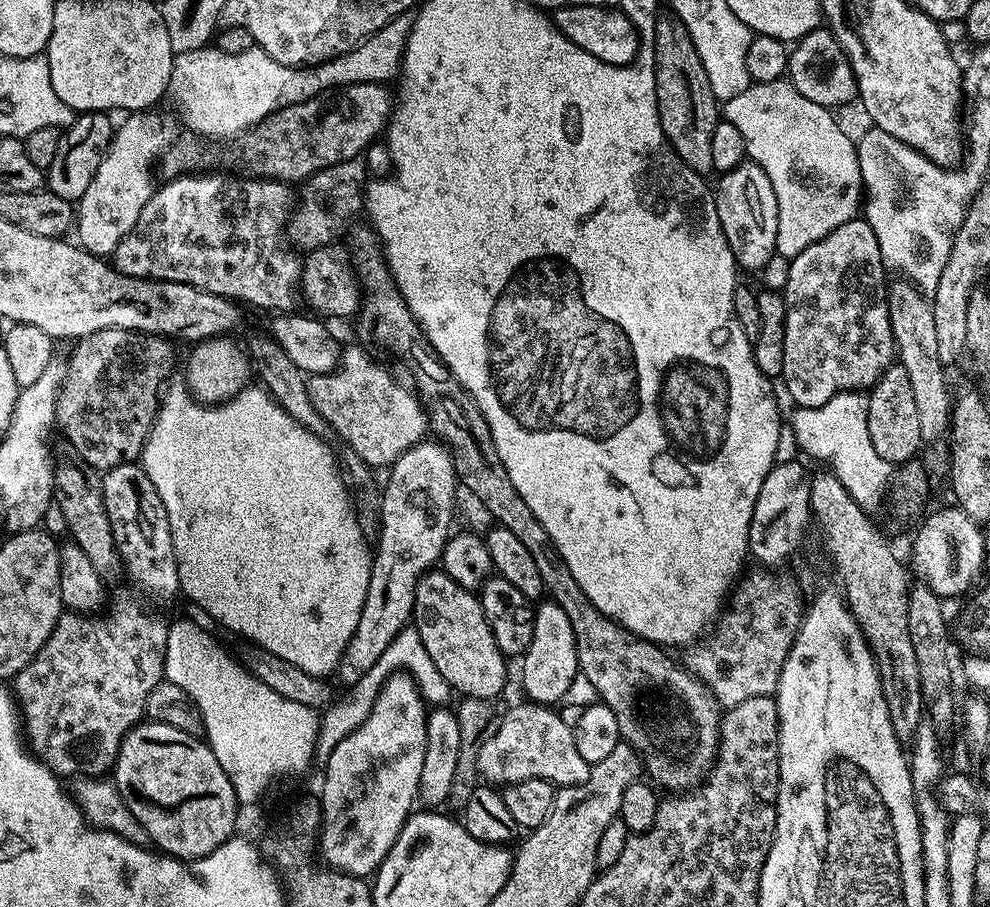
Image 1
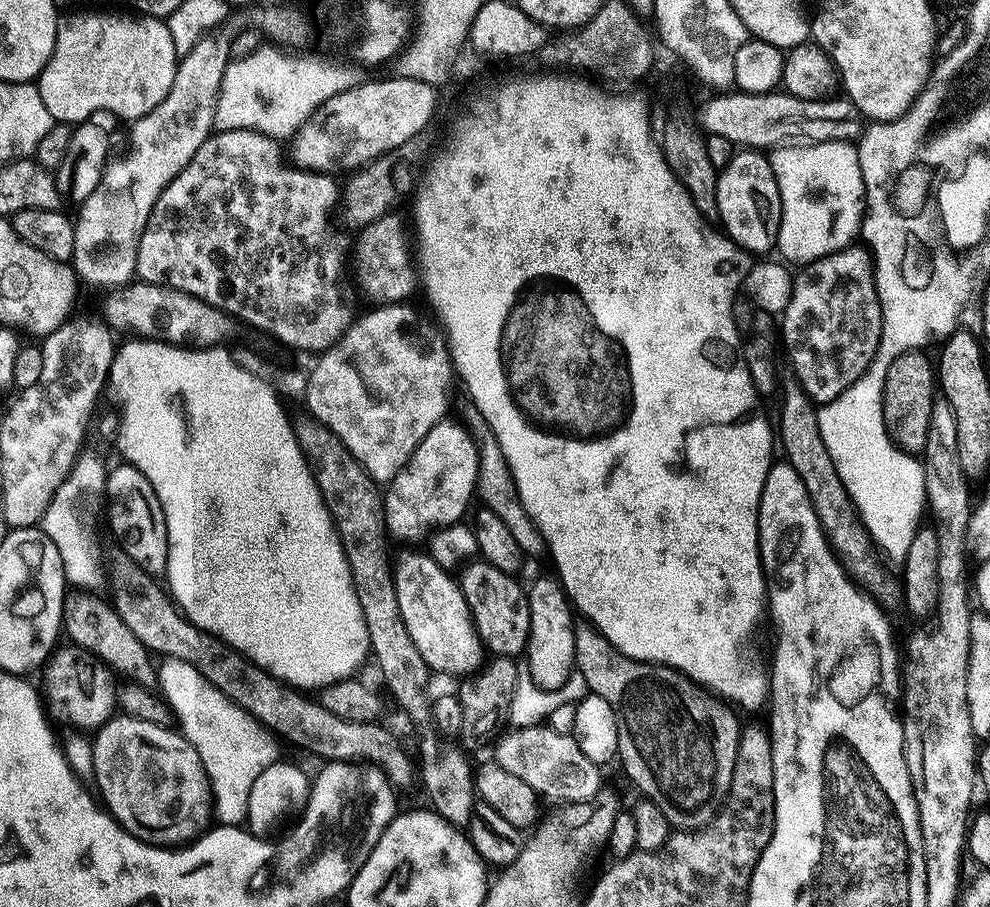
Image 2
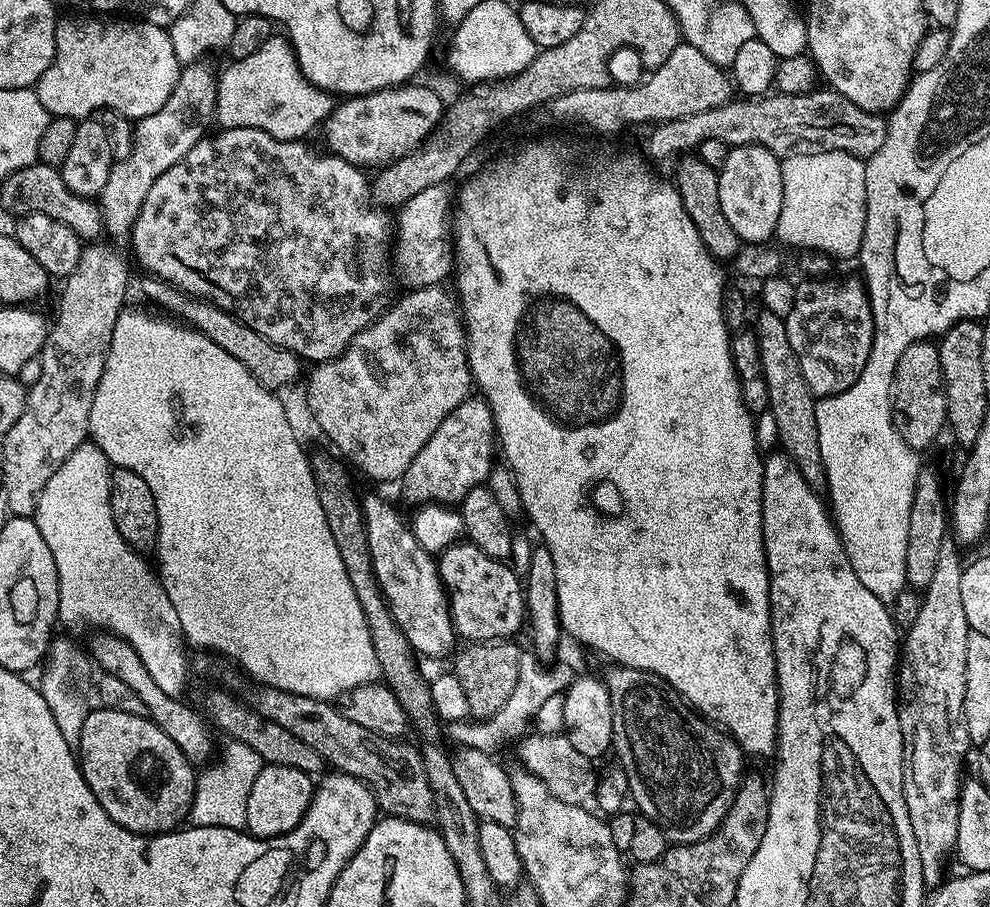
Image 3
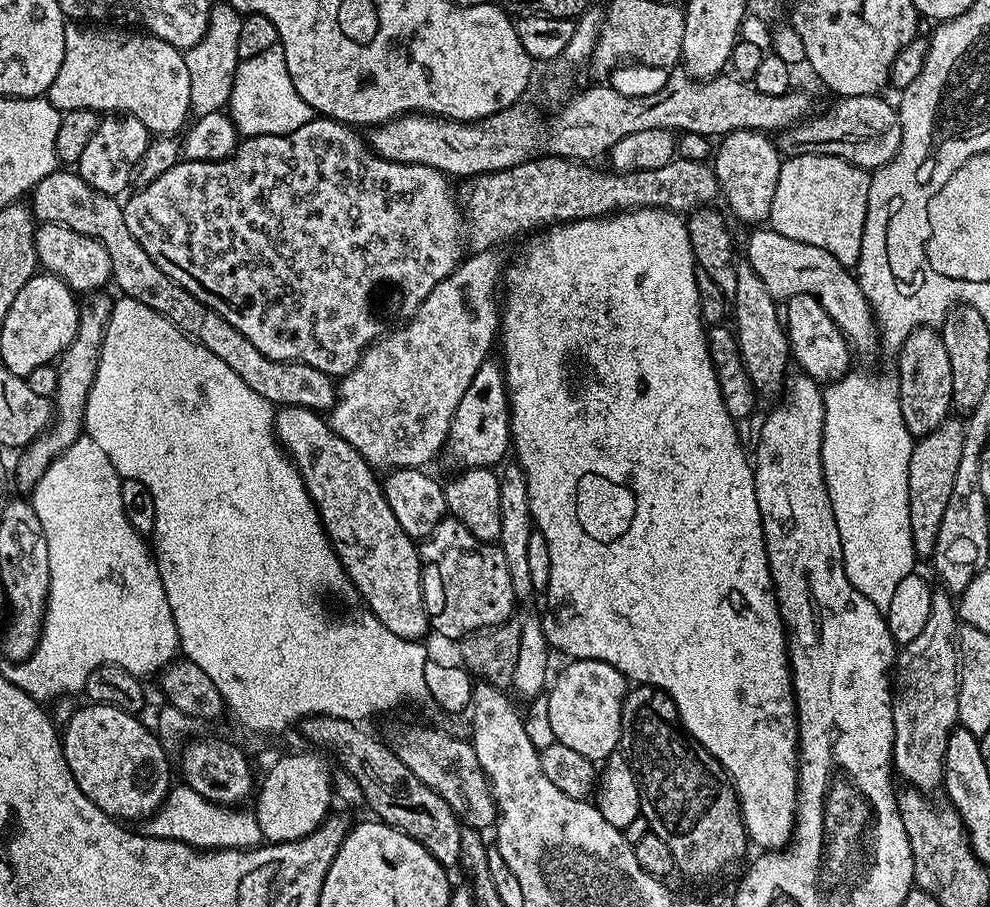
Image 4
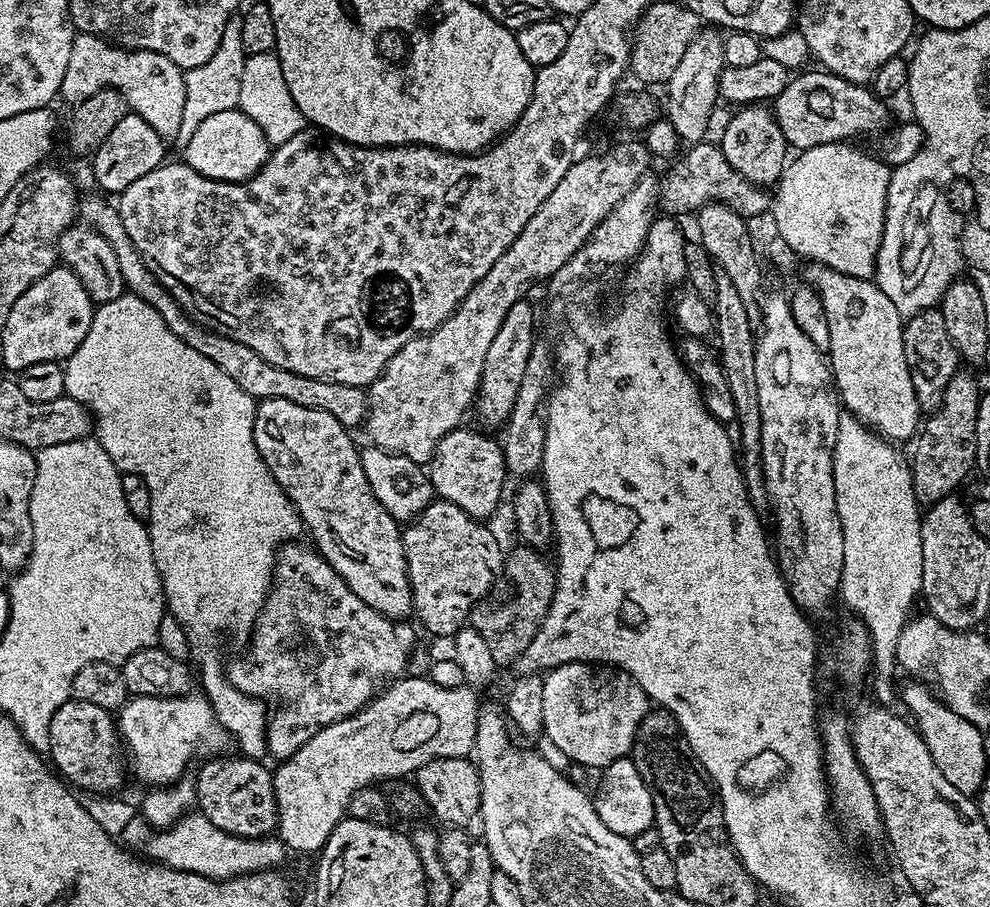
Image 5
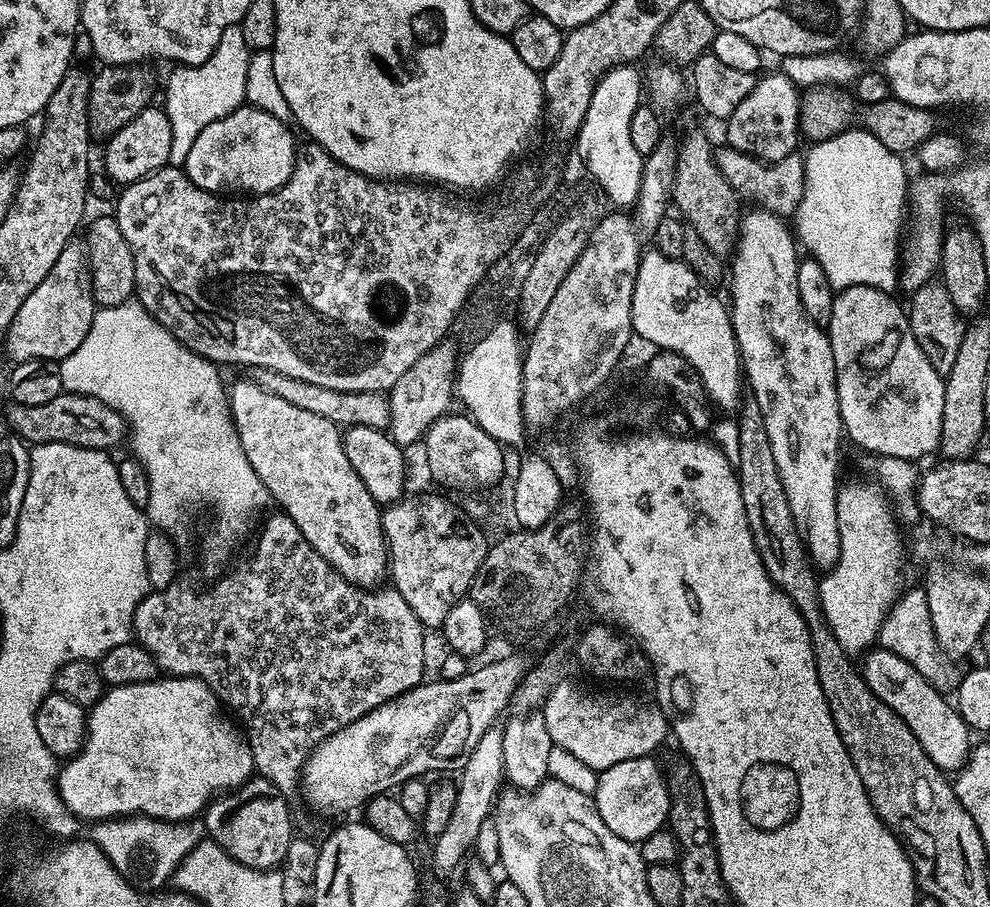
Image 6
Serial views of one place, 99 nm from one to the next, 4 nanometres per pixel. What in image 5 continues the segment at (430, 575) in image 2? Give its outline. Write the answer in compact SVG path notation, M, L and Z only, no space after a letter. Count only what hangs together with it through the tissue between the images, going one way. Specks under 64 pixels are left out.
M270 398L261 400L256 405L254 414L254 446L258 446L258 454L262 462L270 470L270 474L282 486L282 490L290 498L292 505L296 507L296 512L300 515L300 523L305 533L312 535L311 543L314 545L320 557L329 564L332 569L366 602L366 606L374 606L383 616L388 616L392 620L404 620L412 612L412 583L408 577L408 563L404 553L404 537L402 535L401 525L393 516L386 514L386 506L374 498L374 490L370 490L370 482L366 482L366 473L362 471L362 462L360 461L360 448L351 440L349 429L344 428L338 422L338 418L333 418L331 414L322 414L322 410L306 410L306 406L297 406L294 402L286 402L282 398Z

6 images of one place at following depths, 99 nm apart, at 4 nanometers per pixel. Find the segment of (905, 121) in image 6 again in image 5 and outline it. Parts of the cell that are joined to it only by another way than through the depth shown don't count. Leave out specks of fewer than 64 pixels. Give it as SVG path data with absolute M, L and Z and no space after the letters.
M815 70L816 72L804 72L801 71L799 74L801 76L793 75L791 79L788 81L788 85L786 86L786 90L782 90L782 94L780 97L774 102L774 115L776 121L778 122L778 126L782 130L782 134L787 138L789 145L793 149L803 150L806 148L813 148L814 146L822 146L823 144L838 144L841 142L851 141L852 136L864 136L870 132L876 132L875 134L880 134L885 131L889 127L890 121L888 121L888 108L889 106L883 99L880 99L875 95L873 89L871 87L865 86L863 84L855 84L854 82L850 82L846 78L842 78L841 76L835 76L833 72L825 72L823 70Z

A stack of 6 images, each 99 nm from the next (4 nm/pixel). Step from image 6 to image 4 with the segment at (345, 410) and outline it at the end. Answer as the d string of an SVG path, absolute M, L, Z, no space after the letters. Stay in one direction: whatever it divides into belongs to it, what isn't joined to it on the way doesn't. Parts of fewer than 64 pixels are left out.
M57 170L46 174L42 182L32 187L30 207L33 217L41 224L61 224L70 230L78 230L78 234L86 234L86 238L94 238L106 246L106 254L110 254L113 285L117 284L123 295L134 298L134 302L142 302L142 306L150 306L162 318L166 318L180 332L198 341L210 354L218 354L250 390L262 394L273 406L286 408L311 408L313 412L327 413L336 404L337 381L327 376L322 370L314 370L314 366L299 364L293 360L275 360L267 352L258 350L250 338L246 338L222 314L218 314L210 306L206 306L190 290L178 286L138 246L138 238L130 234L126 227L126 218L121 201L115 196L107 196L94 186L90 186L81 178L76 170Z

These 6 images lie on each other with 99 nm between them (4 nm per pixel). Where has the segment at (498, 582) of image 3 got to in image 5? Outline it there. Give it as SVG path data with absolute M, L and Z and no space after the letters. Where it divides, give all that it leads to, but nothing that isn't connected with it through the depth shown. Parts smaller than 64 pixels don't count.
M436 498L426 506L426 510L422 510L420 516L403 529L404 553L408 563L408 577L412 583L412 612L424 623L426 631L445 638L455 636L459 628L465 627L473 608L481 603L487 597L484 595L495 586L496 579L501 579L506 552L505 549L500 549L499 538L488 526L487 523L466 514L462 506L454 506Z

